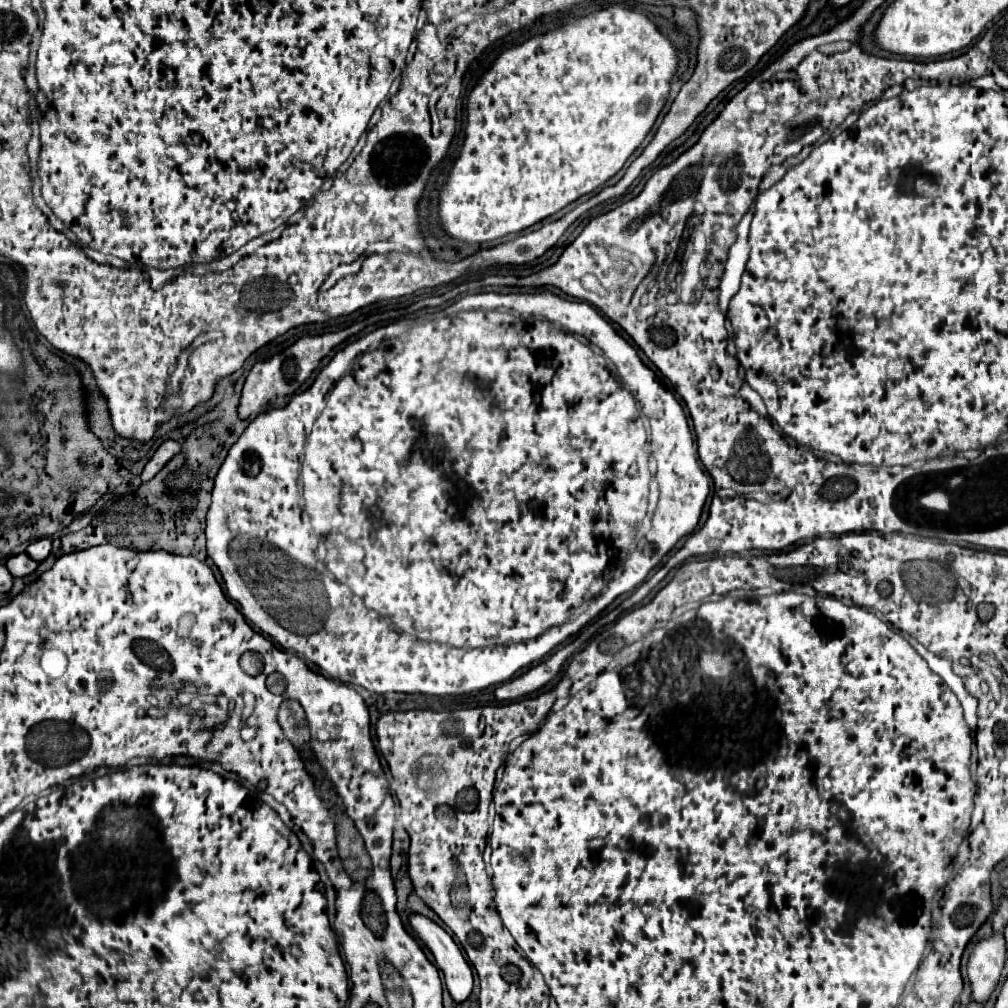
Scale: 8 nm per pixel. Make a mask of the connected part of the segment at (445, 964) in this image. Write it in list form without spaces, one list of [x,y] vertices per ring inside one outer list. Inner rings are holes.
[[[409,914],[409,928],[413,936],[425,944],[437,960],[437,966],[445,974],[445,984],[455,1002],[463,1002],[469,998],[473,988],[473,972],[465,962],[459,946],[453,938],[435,922],[431,922],[423,914]]]

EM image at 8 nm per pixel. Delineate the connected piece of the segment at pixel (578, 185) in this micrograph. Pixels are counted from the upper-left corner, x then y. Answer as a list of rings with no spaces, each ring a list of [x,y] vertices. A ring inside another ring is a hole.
[[[611,4],[605,10],[593,12],[585,18],[579,18],[573,22],[567,22],[553,32],[535,36],[521,46],[513,46],[513,48],[505,50],[495,60],[495,64],[483,74],[483,78],[477,82],[477,86],[469,94],[465,144],[463,144],[461,156],[455,160],[455,166],[449,174],[447,184],[443,186],[443,190],[439,194],[439,216],[441,216],[443,228],[451,236],[467,240],[467,242],[495,240],[509,232],[521,232],[521,230],[533,226],[535,222],[539,222],[547,216],[553,216],[555,212],[559,212],[561,208],[565,208],[567,204],[577,200],[579,196],[589,194],[595,188],[599,188],[601,184],[605,184],[609,178],[613,178],[623,168],[627,158],[639,148],[639,144],[645,140],[647,132],[655,124],[657,114],[661,112],[661,108],[667,100],[669,80],[675,70],[677,70],[677,52],[671,46],[671,42],[655,28],[653,22],[649,22],[645,18],[645,14],[641,14],[636,9],[623,8],[620,4]]]

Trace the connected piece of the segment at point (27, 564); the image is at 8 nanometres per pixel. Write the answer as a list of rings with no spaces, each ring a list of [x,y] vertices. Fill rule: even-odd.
[[[17,554],[17,556],[11,556],[5,566],[13,576],[27,576],[37,568],[37,562],[31,560],[27,554]]]

